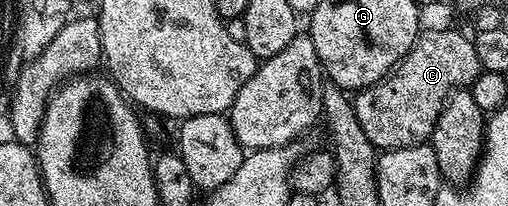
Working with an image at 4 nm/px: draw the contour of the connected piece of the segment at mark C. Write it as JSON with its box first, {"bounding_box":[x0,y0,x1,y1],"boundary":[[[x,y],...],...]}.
{"bounding_box":[353,29,482,151],"boundary":[[[431,29],[428,33],[427,30],[420,32],[414,47],[400,59],[399,64],[383,80],[354,94],[353,104],[357,123],[361,123],[361,131],[365,131],[369,143],[373,143],[379,151],[428,144],[431,132],[437,127],[437,119],[447,106],[449,98],[458,89],[471,86],[482,72],[481,59],[477,59],[475,43],[470,36],[466,37],[455,29]]]}

